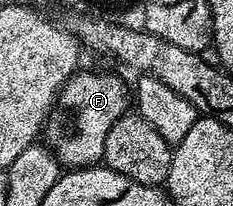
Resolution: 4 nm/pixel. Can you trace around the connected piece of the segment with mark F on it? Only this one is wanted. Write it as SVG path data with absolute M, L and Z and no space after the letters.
M76 71L58 91L53 112L44 126L44 144L53 153L59 166L67 170L96 165L104 155L104 139L112 123L120 119L132 105L132 93L114 73L82 73Z

